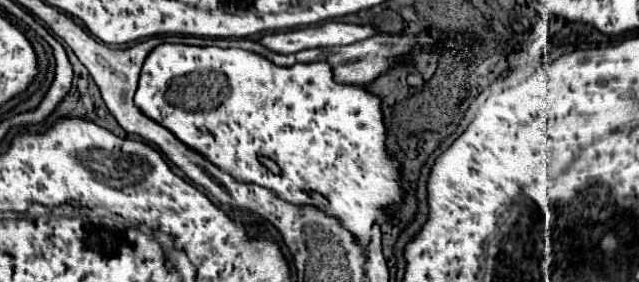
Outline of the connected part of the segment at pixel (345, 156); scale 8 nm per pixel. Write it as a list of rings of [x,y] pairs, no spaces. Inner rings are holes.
[[[162,43],[154,47],[144,61],[134,103],[142,113],[170,129],[180,141],[228,171],[234,179],[258,183],[276,191],[290,203],[316,205],[328,215],[338,217],[342,225],[356,235],[360,245],[370,241],[370,229],[374,223],[388,219],[384,209],[402,201],[400,185],[396,181],[400,165],[394,163],[384,147],[386,129],[382,123],[380,99],[358,85],[334,83],[332,71],[326,63],[278,67],[244,49]],[[270,161],[278,165],[278,175],[270,171]],[[308,191],[320,193],[324,203],[312,201]]]

